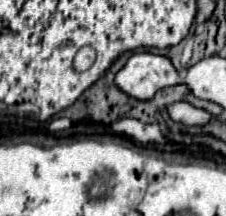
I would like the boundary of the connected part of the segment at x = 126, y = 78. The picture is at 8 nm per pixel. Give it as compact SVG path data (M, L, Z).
M139 52L129 58L127 66L121 72L117 72L115 84L123 92L139 100L149 100L155 96L157 90L173 86L175 74L179 72L175 70L173 62L167 56Z

